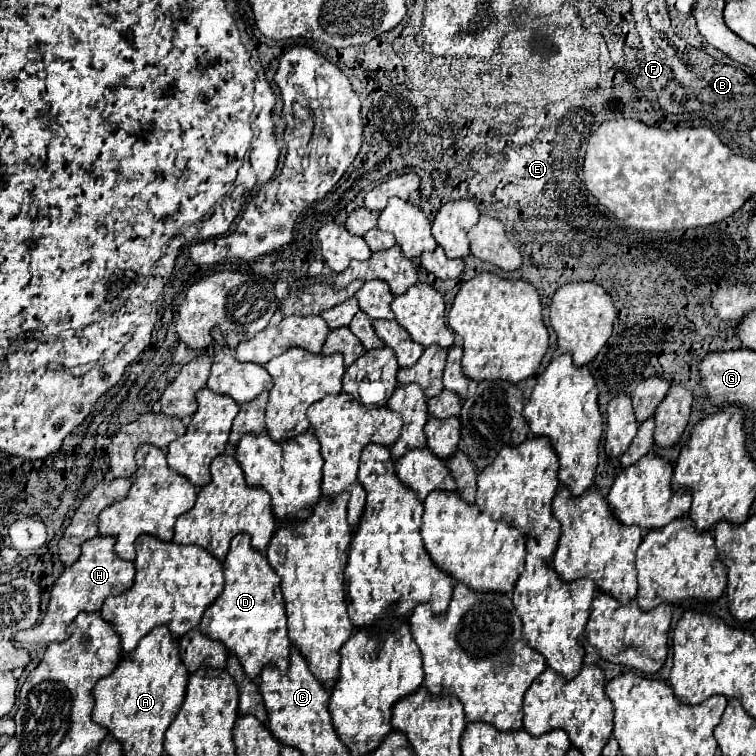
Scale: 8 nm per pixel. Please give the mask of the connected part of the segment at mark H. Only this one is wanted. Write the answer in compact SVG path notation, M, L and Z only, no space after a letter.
M93 537L85 541L81 557L75 565L67 567L63 575L57 579L57 583L51 589L51 601L47 605L47 611L41 619L41 623L33 625L27 631L21 631L17 635L23 643L61 643L67 639L67 627L73 623L73 619L81 611L99 611L103 601L111 595L121 595L133 585L135 577L135 565L131 561L123 561L113 553L113 537Z

